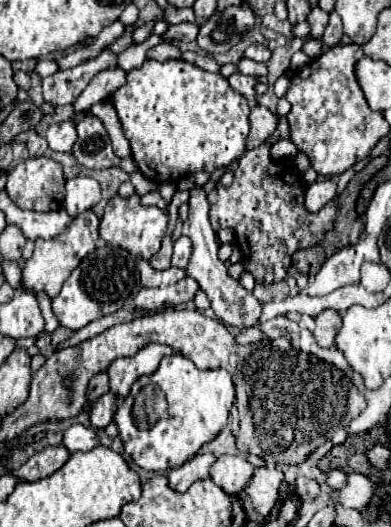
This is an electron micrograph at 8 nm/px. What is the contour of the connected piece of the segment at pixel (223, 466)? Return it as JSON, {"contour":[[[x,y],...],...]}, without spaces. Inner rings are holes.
{"contour":[[[220,456],[210,468],[210,478],[228,494],[238,494],[250,484],[254,466],[242,456]]]}

